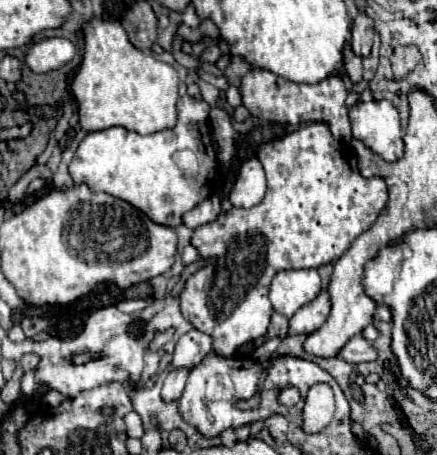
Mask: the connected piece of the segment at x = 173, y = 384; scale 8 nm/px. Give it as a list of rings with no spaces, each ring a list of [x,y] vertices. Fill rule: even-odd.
[[[186,367],[174,369],[174,371],[168,373],[168,377],[164,381],[164,387],[162,387],[162,399],[164,401],[176,401],[182,395],[188,373],[190,373],[190,369],[186,369]]]

